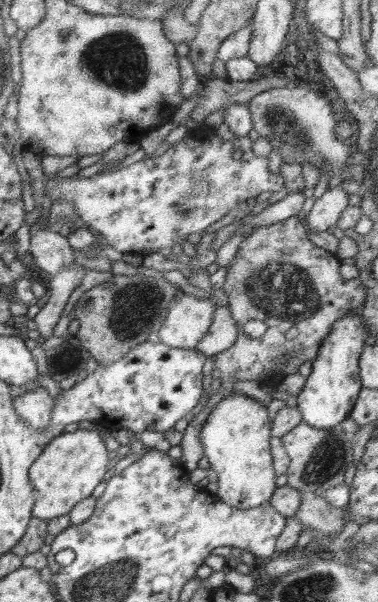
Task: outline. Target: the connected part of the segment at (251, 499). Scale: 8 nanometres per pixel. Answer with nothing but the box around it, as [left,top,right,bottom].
[199,393,278,510]

